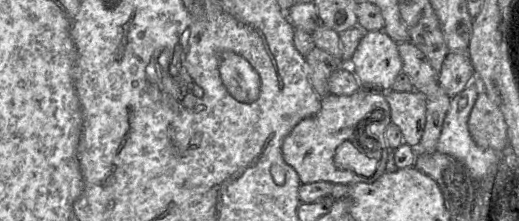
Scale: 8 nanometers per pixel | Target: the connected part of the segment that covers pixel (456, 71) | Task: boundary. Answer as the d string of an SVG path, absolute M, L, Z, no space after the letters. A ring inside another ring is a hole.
M449 52L439 73L439 84L452 98L475 78L475 70L467 52Z

